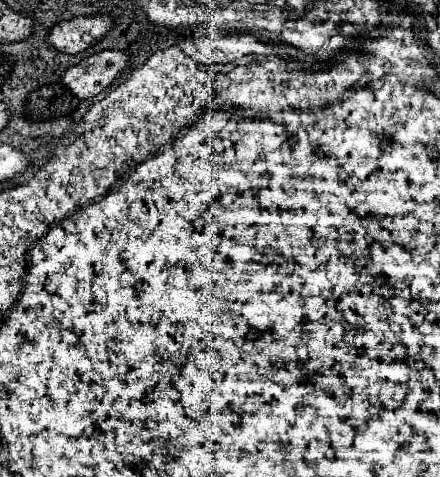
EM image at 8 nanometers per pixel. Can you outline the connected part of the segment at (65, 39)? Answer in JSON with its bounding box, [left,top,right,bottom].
[46,15,114,53]

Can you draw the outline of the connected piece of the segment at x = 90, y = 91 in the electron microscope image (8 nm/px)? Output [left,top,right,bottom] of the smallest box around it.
[62,51,126,99]

